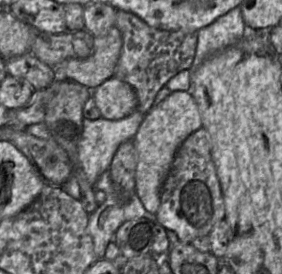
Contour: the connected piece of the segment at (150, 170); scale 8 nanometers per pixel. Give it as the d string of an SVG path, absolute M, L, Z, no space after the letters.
M171 91L160 104L154 105L145 114L133 142L137 150L135 193L148 212L157 213L162 187L175 154L182 142L200 127L202 119L198 105L189 91Z

